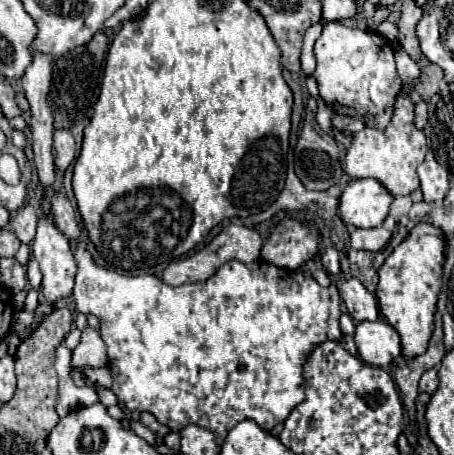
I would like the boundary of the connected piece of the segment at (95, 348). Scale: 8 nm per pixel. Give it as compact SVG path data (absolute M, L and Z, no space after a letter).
M84 328L80 344L72 350L72 362L70 362L70 376L76 386L86 384L84 368L100 368L106 366L106 346L100 338L100 332L94 328Z

